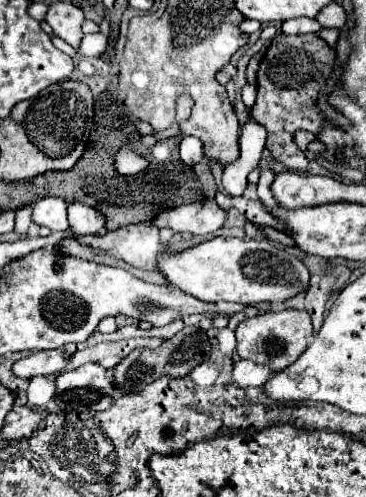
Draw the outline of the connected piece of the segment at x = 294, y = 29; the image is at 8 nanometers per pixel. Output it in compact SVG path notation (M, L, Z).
M301 17L301 19L289 19L289 21L285 21L281 29L283 29L285 35L307 35L307 33L319 33L321 25L315 19Z

